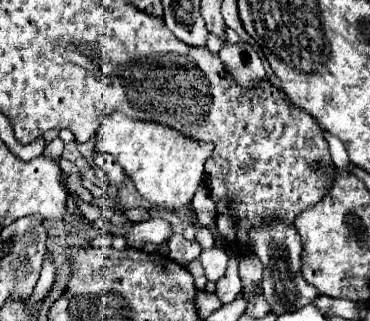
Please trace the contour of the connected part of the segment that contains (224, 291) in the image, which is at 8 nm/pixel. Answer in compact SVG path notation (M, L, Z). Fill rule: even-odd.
M232 258L232 260L228 262L226 274L216 282L216 296L218 296L224 304L230 304L240 290L242 290L242 288L240 288L240 276L238 276L238 258Z

